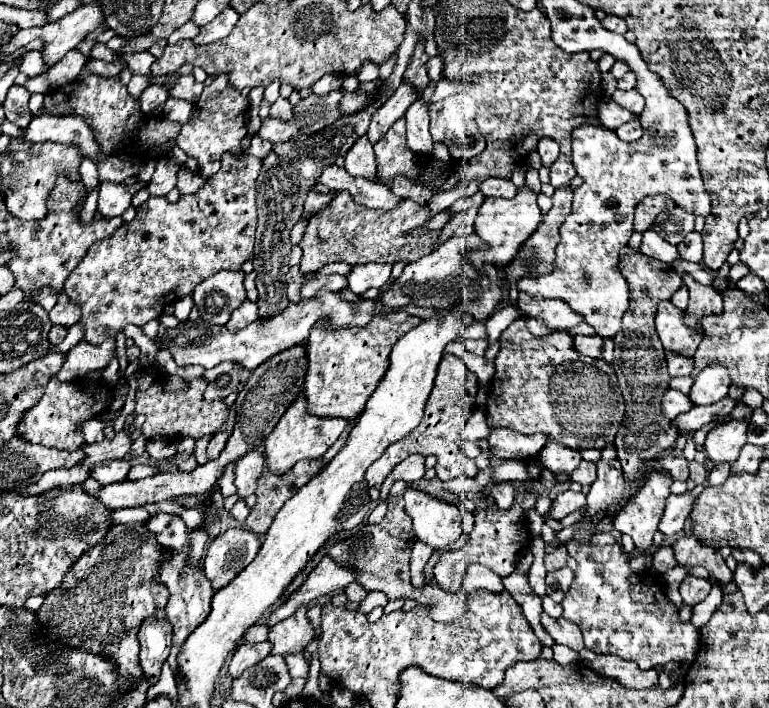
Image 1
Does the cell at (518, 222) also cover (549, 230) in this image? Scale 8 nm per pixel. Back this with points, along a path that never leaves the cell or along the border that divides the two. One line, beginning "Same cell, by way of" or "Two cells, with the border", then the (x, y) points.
Two cells, with the border (502, 273), (505, 268), (509, 267), (509, 264), (513, 263), (513, 260), (516, 260), (521, 246), (540, 226), (542, 215)

